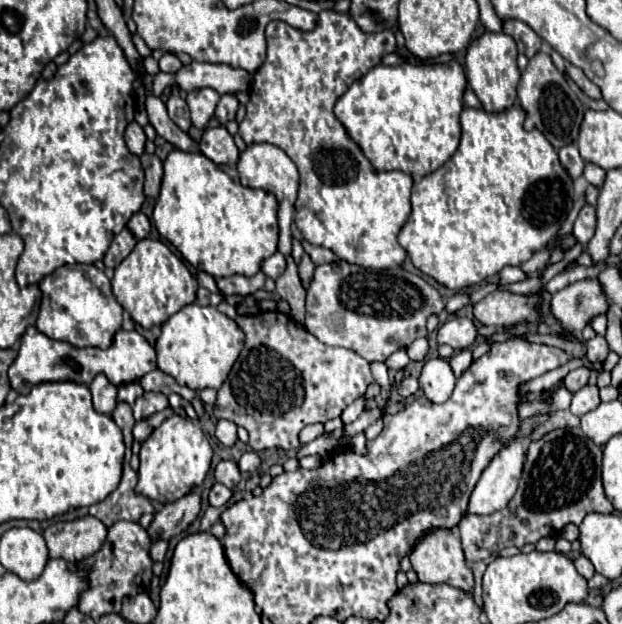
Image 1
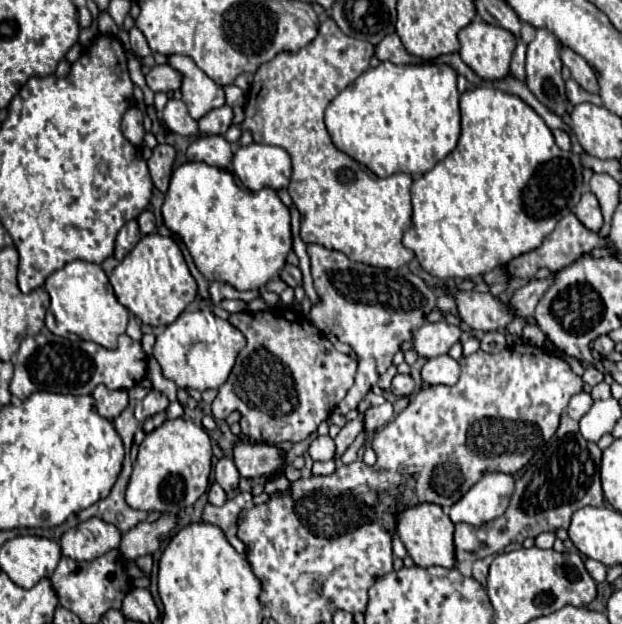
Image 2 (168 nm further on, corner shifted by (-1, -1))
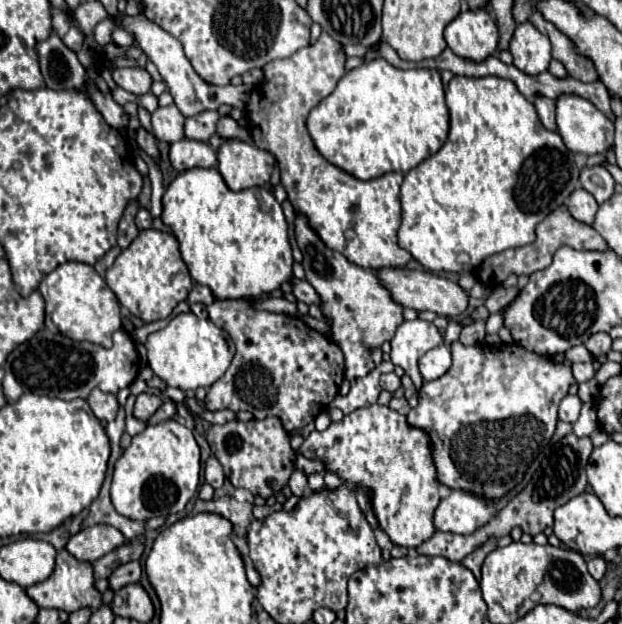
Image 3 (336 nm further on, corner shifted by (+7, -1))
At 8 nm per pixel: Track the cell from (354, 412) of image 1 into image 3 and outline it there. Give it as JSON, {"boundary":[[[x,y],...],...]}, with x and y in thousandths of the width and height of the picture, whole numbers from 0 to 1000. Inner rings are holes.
{"boundary":[[[487,346],[474,349],[474,378],[487,404],[484,423],[490,429],[490,449],[510,465],[516,500],[532,513],[535,548],[542,548],[555,567],[555,606],[584,606],[603,590],[596,564],[613,558],[619,545],[629,545],[638,522],[648,516],[648,490],[632,484],[632,474],[613,458],[603,436],[571,426],[551,407],[529,401]]]}

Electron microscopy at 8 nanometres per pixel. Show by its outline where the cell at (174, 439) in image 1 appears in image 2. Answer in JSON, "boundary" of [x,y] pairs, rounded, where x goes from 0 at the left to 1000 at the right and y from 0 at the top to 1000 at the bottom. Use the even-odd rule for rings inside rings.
{"boundary":[[[281,670],[262,676],[256,686],[240,692],[227,708],[201,785],[201,804],[217,817],[285,824],[301,811],[307,811],[333,785],[336,760],[339,760],[339,708],[333,692],[297,670]]]}

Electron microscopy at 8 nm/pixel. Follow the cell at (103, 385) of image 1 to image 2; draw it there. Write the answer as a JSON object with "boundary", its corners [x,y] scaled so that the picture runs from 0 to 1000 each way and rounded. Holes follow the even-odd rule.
{"boundary":[[[156,619],[150,628],[150,638],[153,638],[156,660],[172,673],[185,673],[204,654],[204,644],[207,644],[207,635],[201,625],[175,625],[169,619]]]}

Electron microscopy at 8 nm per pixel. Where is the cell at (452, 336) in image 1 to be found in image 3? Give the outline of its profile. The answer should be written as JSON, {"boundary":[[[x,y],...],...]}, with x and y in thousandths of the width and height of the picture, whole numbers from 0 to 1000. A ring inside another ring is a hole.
{"boundary":[[[677,510],[648,516],[629,545],[629,580],[635,587],[645,587],[651,599],[658,599],[667,612],[667,622],[674,622],[680,615],[680,606],[674,599],[670,577],[706,551],[712,551],[712,538],[696,516]]]}

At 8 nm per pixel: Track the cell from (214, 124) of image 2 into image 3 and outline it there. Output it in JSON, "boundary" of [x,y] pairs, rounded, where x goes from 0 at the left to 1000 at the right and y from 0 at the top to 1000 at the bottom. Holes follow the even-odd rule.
{"boundary":[[[323,179],[297,192],[297,218],[307,224],[333,228],[349,212],[352,179]]]}

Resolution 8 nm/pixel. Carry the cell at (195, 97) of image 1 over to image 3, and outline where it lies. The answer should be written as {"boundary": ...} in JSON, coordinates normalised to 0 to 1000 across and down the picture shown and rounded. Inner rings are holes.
{"boundary":[[[191,22],[191,32],[178,32],[178,29],[169,29],[166,35],[159,35],[150,48],[150,58],[153,58],[153,67],[159,74],[172,74],[178,67],[178,51],[182,45],[188,42],[188,35],[198,38],[198,45],[204,51],[211,51],[217,58],[217,64],[223,67],[227,80],[233,83],[233,90],[252,106],[262,131],[268,135],[278,160],[281,160],[281,170],[291,176],[294,186],[314,186],[320,179],[330,179],[330,176],[349,176],[355,167],[368,167],[375,173],[394,173],[397,167],[397,141],[394,138],[375,138],[375,135],[365,135],[365,138],[342,138],[342,135],[333,135],[330,128],[320,125],[320,119],[310,112],[307,99],[301,96],[297,83],[294,83],[294,74],[288,64],[281,64],[275,54],[268,54],[265,48],[259,48],[252,38],[233,32],[227,22],[220,26],[204,26],[204,22]]]}

